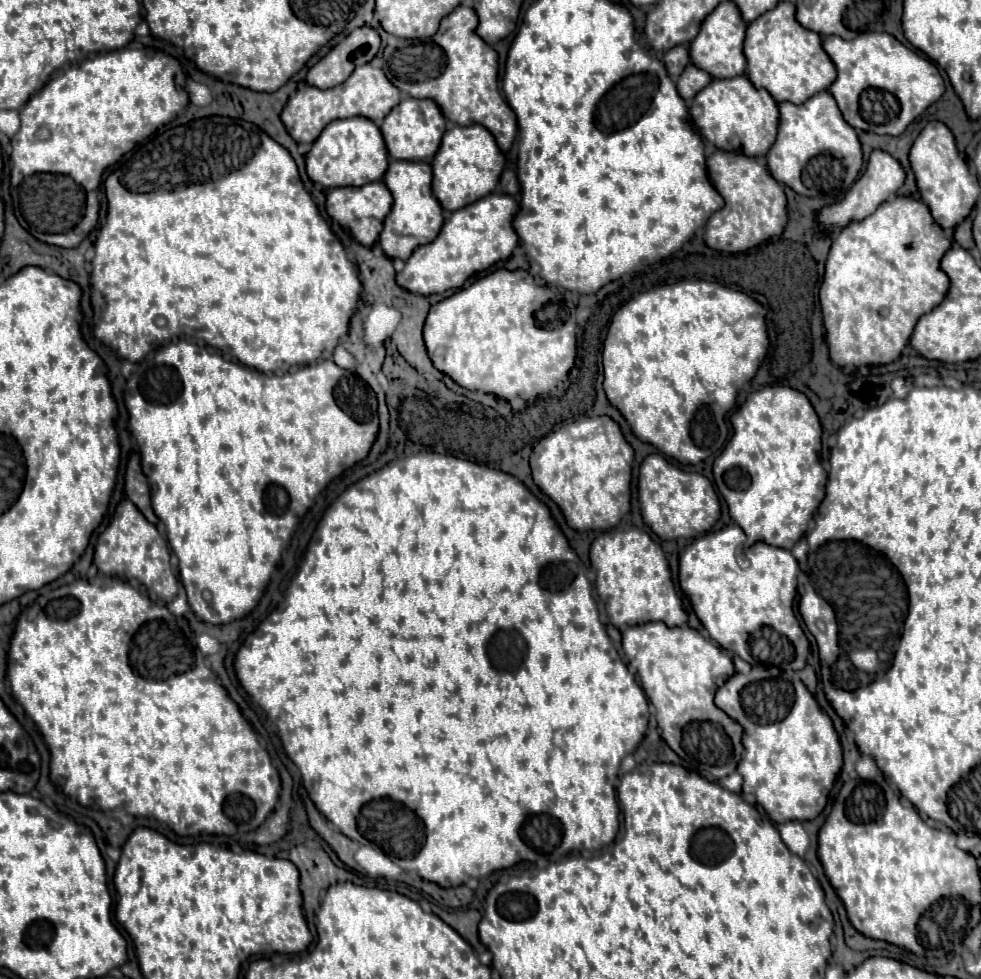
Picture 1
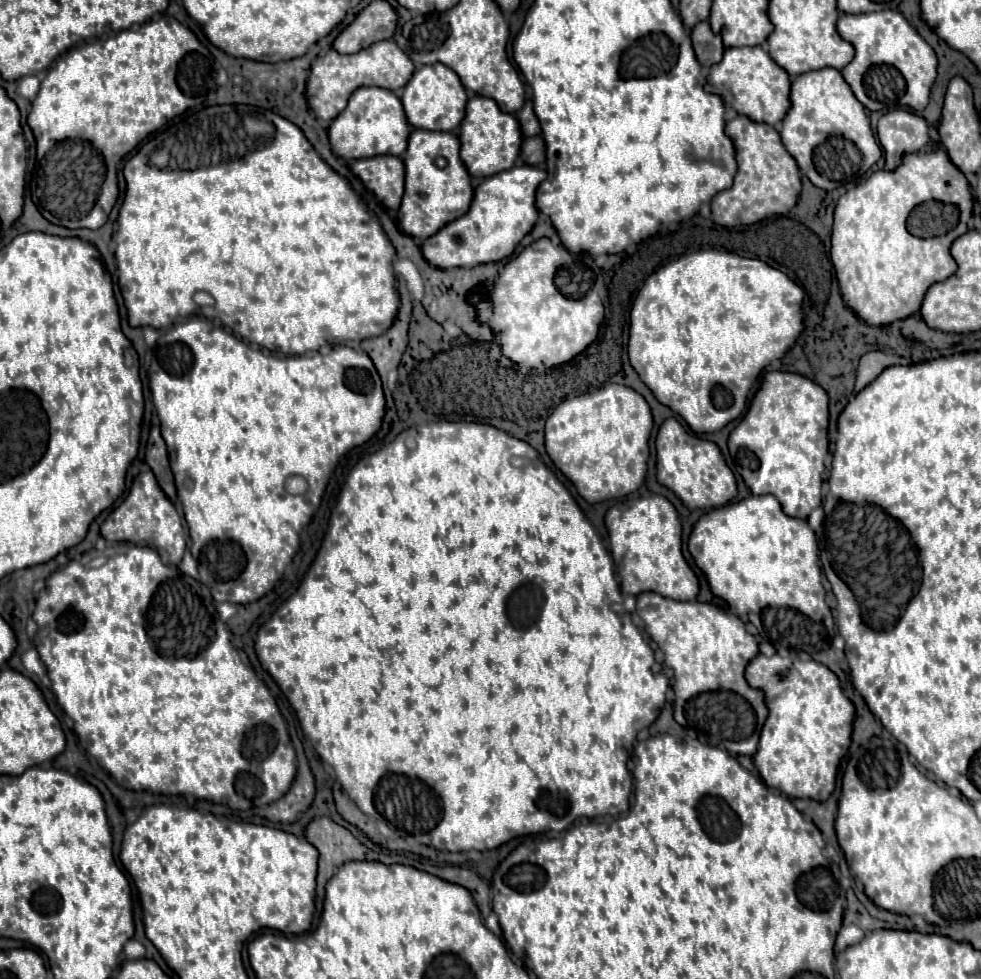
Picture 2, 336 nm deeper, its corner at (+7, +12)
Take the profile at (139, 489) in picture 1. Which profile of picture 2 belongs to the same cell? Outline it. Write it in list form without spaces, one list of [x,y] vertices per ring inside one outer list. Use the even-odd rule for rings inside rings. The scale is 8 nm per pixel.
[[[157,424],[149,432],[149,440],[147,440],[147,446],[145,446],[145,462],[155,472],[155,478],[159,482],[159,486],[165,490],[165,494],[169,496],[169,500],[177,502],[177,488],[175,488],[171,466],[169,466],[167,446],[165,446],[165,440],[163,440]]]

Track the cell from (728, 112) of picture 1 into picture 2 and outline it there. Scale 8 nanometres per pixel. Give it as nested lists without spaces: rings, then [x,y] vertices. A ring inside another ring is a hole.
[[[763,46],[751,48],[727,48],[723,60],[713,64],[707,76],[707,90],[717,92],[727,104],[731,104],[739,114],[749,116],[751,120],[765,122],[775,126],[781,122],[791,108],[789,92],[791,78],[789,74],[767,54]]]

